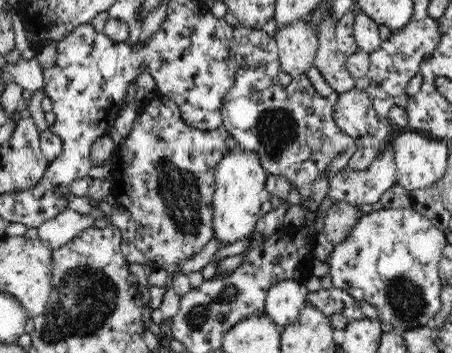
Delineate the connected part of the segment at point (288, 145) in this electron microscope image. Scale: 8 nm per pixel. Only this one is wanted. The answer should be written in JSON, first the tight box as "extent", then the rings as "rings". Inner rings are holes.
{"extent":[222,23,353,202],"rings":[[[238,23],[232,27],[232,51],[236,61],[234,85],[224,96],[222,103],[222,123],[231,137],[238,142],[238,148],[258,154],[260,164],[267,175],[282,176],[290,182],[292,190],[298,190],[300,202],[313,198],[312,185],[329,167],[332,160],[344,153],[353,139],[342,133],[333,118],[333,103],[320,96],[314,86],[304,77],[300,85],[291,79],[283,79],[280,61],[276,61],[276,43],[274,37],[262,29],[244,27]]]}

